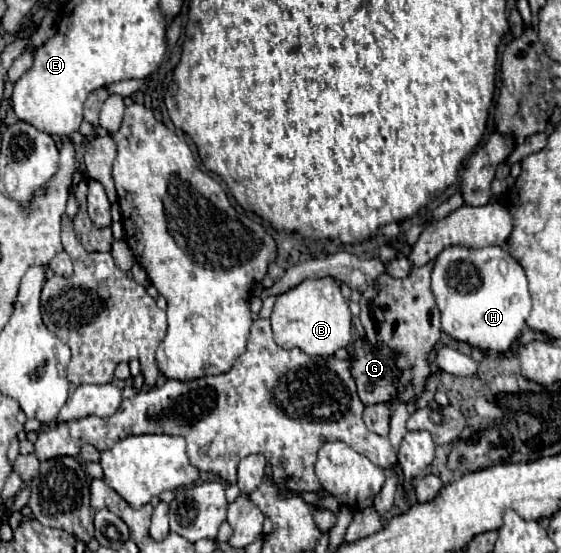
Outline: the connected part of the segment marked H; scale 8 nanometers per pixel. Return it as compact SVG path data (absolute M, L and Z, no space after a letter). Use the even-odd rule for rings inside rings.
M495 245L495 247L483 247L483 249L463 249L463 247L447 247L447 249L443 249L439 255L437 255L437 259L435 259L435 265L433 265L433 271L431 271L431 291L433 291L433 295L435 295L435 303L437 303L437 307L439 307L439 311L441 311L441 327L443 327L443 331L447 333L447 335L451 335L453 339L457 339L457 341L461 341L461 343L467 343L467 345L471 345L471 347L479 347L479 349L491 349L491 351L507 351L509 347L511 347L511 343L519 337L519 333L523 331L523 327L525 327L525 319L529 317L529 311L531 311L531 295L529 295L529 291L527 291L527 279L525 279L525 271L521 269L521 265L507 253L507 249L503 249L503 247L499 247L499 245ZM473 257L473 265L475 265L475 269L477 269L477 273L479 273L479 287L477 287L477 293L461 293L461 291L457 291L459 287L455 287L455 281L453 281L453 285L449 283L449 267L451 265L455 265L455 263L459 263L459 261L469 261Z

